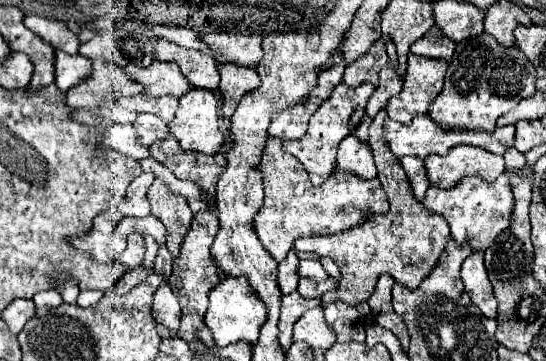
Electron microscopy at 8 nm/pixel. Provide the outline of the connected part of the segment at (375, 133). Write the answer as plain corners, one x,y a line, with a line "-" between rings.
385,108
373,118
369,126
369,146
377,164
377,178
381,180
383,190
389,196
389,210
385,214
365,216
365,222
357,228
349,228
333,236
311,236
295,240
297,250
315,252
317,256
329,256
341,270
341,284
337,286
337,290
321,296
323,306
335,300
341,300
349,306
367,301
374,292
377,276
381,274
393,276
407,288
417,288
421,280
435,268
439,256
449,242
449,226
445,224
445,218
437,216
437,212
425,212
425,206
413,196
409,178
405,176
399,158
393,156
391,148
387,148
383,138
385,118

